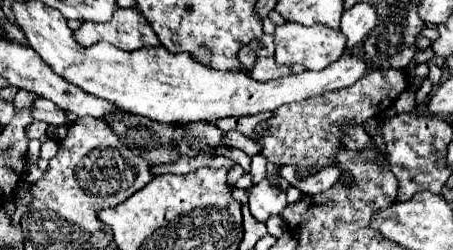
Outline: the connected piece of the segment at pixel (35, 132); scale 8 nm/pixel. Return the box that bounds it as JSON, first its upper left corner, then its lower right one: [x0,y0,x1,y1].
[27,121,48,140]

